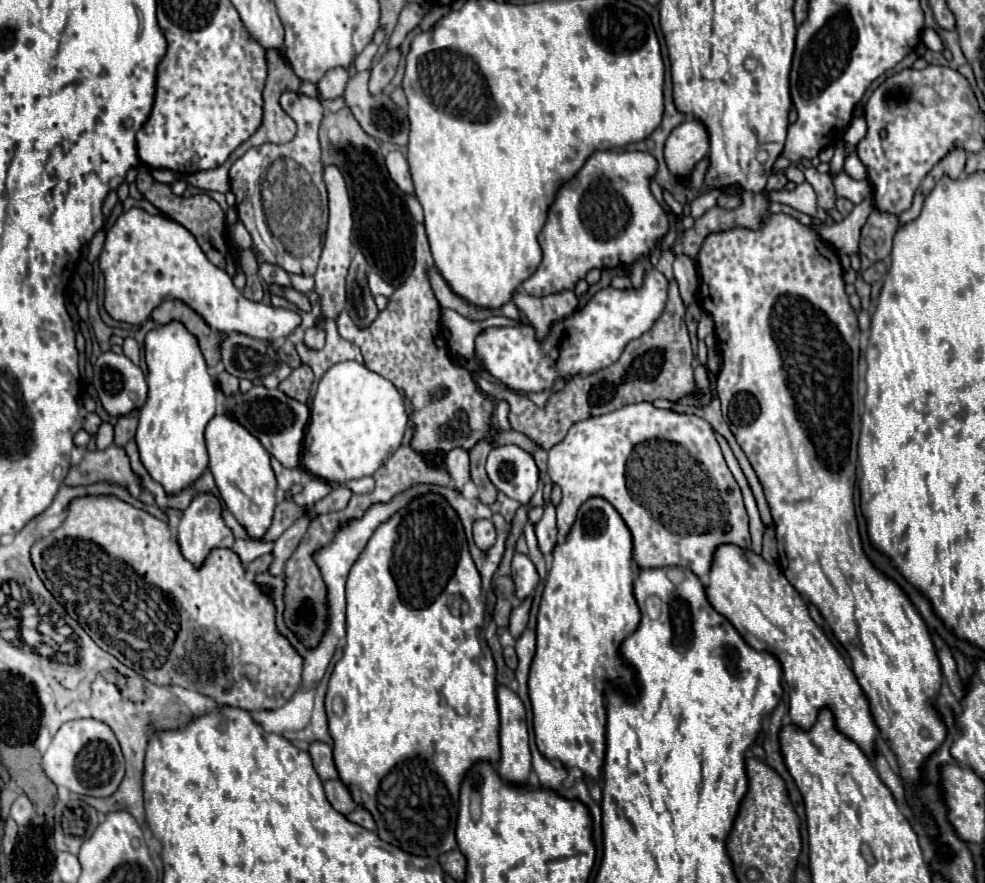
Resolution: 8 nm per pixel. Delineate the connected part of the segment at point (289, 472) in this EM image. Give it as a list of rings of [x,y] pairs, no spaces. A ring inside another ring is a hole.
[[[275,459],[271,461],[271,465],[273,465],[273,471],[275,471],[275,475],[277,475],[277,483],[279,483],[279,487],[281,487],[283,491],[289,491],[291,485],[303,481],[301,471],[297,471],[297,469],[287,469],[287,467],[283,467],[281,463],[277,463]]]

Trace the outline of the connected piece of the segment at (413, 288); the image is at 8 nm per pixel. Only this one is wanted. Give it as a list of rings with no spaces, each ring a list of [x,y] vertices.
[[[421,223],[415,227],[415,235],[417,263],[407,281],[393,293],[387,309],[375,319],[375,323],[361,331],[349,315],[341,311],[335,317],[335,325],[343,339],[355,341],[361,347],[365,367],[389,379],[403,395],[409,421],[415,429],[411,449],[417,455],[425,457],[427,453],[449,453],[449,449],[455,447],[471,451],[483,439],[495,443],[499,431],[493,421],[497,399],[491,393],[479,391],[471,379],[471,373],[451,361],[447,341],[443,339],[439,325],[441,307],[427,279],[427,267],[433,267],[433,259]]]

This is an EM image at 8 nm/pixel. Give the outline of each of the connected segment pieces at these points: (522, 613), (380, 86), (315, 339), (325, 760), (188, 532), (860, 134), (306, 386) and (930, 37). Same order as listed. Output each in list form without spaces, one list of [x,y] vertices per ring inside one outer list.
[[[527,597],[527,599],[523,599],[523,601],[521,601],[521,605],[519,605],[519,607],[515,607],[515,609],[511,611],[509,631],[511,631],[511,635],[513,635],[515,639],[517,639],[517,637],[523,633],[523,629],[527,627],[529,611],[531,611],[531,603],[533,603],[533,597]]]
[[[395,47],[395,49],[387,51],[385,57],[383,57],[377,65],[373,65],[371,81],[369,81],[369,91],[371,91],[373,95],[381,93],[381,91],[391,83],[391,79],[395,77],[399,59],[401,59],[401,51],[399,51],[399,47]]]
[[[319,327],[307,329],[303,341],[305,341],[307,347],[323,347],[323,343],[325,343],[325,333],[323,333],[323,329],[319,329]]]
[[[315,741],[309,747],[309,755],[313,759],[313,767],[319,773],[319,777],[323,781],[327,779],[337,779],[337,769],[333,763],[333,755],[331,755],[331,745],[323,743],[323,741]]]
[[[199,493],[193,499],[193,503],[189,505],[189,509],[185,509],[185,513],[181,517],[181,523],[179,523],[179,547],[181,547],[181,555],[193,567],[199,569],[213,549],[231,547],[233,541],[235,541],[235,537],[233,537],[231,529],[221,519],[221,505],[219,505],[217,497],[213,497],[213,495],[201,495]]]
[[[863,117],[853,119],[851,125],[849,125],[849,129],[847,129],[847,133],[845,133],[845,141],[847,141],[849,145],[853,145],[853,143],[857,143],[859,139],[865,137],[865,131],[867,131],[865,119],[863,119]]]
[[[301,365],[301,367],[293,369],[291,375],[289,375],[285,381],[279,383],[279,389],[281,389],[287,397],[305,403],[307,397],[309,397],[311,383],[313,383],[313,371],[311,371],[311,367]]]
[[[924,29],[921,39],[924,45],[930,50],[935,52],[942,52],[944,50],[941,39],[933,29]]]

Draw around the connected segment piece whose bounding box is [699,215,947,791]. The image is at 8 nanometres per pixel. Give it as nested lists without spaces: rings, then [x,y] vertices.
[[[769,215],[765,219],[765,227],[759,231],[747,231],[747,229],[733,229],[727,233],[717,233],[709,235],[699,251],[699,273],[701,273],[701,287],[699,287],[699,305],[713,317],[715,321],[715,333],[717,333],[717,343],[721,349],[721,371],[717,375],[717,393],[719,401],[723,407],[723,419],[727,421],[729,429],[733,431],[737,443],[745,451],[749,463],[753,465],[767,503],[771,507],[773,523],[775,523],[775,533],[777,533],[777,549],[779,549],[779,565],[785,573],[785,577],[793,583],[793,587],[809,599],[827,625],[831,627],[835,639],[845,647],[849,659],[851,659],[851,669],[869,699],[871,715],[873,721],[879,729],[879,737],[885,741],[885,745],[891,749],[895,763],[899,767],[899,777],[905,785],[905,791],[911,789],[921,789],[925,787],[923,779],[923,769],[927,759],[941,747],[941,743],[947,737],[947,725],[937,713],[935,701],[941,691],[941,665],[935,653],[933,639],[917,613],[917,609],[911,605],[907,595],[887,577],[883,577],[867,559],[861,547],[861,537],[859,537],[859,527],[855,519],[855,505],[853,505],[853,489],[855,489],[855,469],[857,469],[857,441],[859,441],[859,429],[861,429],[861,417],[859,417],[859,323],[857,323],[857,313],[849,305],[849,297],[845,293],[845,283],[843,283],[843,271],[839,257],[831,245],[827,245],[813,229],[807,225],[801,225],[797,219],[789,215]]]

